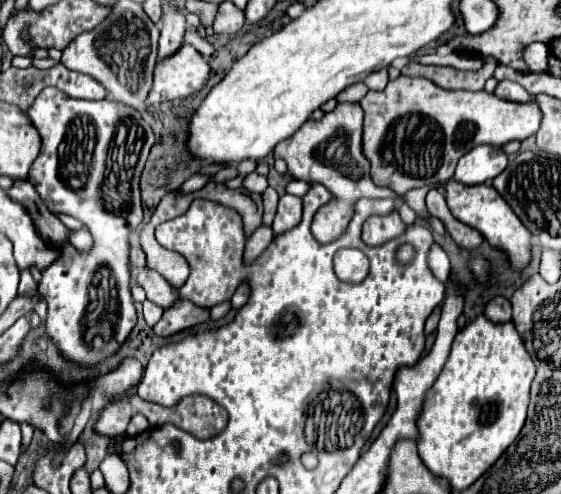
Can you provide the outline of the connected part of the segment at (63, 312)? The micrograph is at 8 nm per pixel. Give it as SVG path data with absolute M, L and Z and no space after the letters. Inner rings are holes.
M49 86L49 88L45 88L45 90L41 90L41 92L37 94L37 98L33 100L33 104L31 104L29 110L27 110L27 116L29 116L31 124L37 128L39 136L41 136L41 150L39 150L39 156L35 158L35 162L31 164L29 182L35 186L37 194L41 196L43 204L47 206L47 210L51 210L54 214L63 213L73 218L79 218L79 220L89 228L89 232L91 232L93 238L95 238L95 246L93 246L91 252L79 252L79 250L73 248L71 244L63 246L63 256L61 256L57 262L53 262L53 266L49 266L49 268L43 272L43 280L41 280L41 284L39 284L39 294L41 294L41 296L47 300L47 304L49 304L49 314L47 314L47 320L45 320L47 334L53 338L53 342L57 344L57 348L61 350L61 354L63 354L67 360L77 362L77 364L97 364L97 362L105 360L107 356L111 356L111 354L125 342L125 338L129 336L129 332L133 330L133 326L135 326L135 322L137 322L137 310L135 310L135 302L133 302L131 290L129 290L131 274L129 274L129 238L127 238L127 236L129 236L129 224L143 220L141 194L139 194L139 178L141 178L141 170L143 170L143 166L145 166L145 160L147 160L147 156L149 156L149 150L151 150L153 142L155 142L155 134L153 134L153 130L151 130L151 126L149 126L149 114L143 114L143 112L139 112L139 110L133 110L131 106L125 106L125 104L121 104L121 102L107 100L107 98L103 98L103 100L71 98L71 96L67 96L65 92L57 90L55 86ZM109 158L119 160L119 174L111 176L111 184L115 186L113 190L115 190L115 196L117 196L117 204L115 204L115 200L113 200L113 204L109 204L109 202L103 204L103 196L101 196L101 192L99 192L99 188L101 188L101 184L103 184L103 180L105 180L105 168L107 168L107 160L109 160Z

